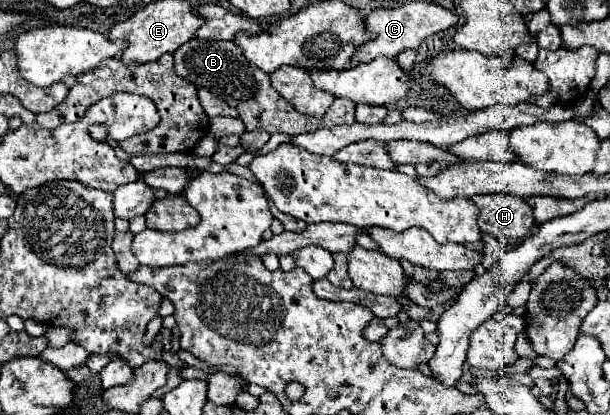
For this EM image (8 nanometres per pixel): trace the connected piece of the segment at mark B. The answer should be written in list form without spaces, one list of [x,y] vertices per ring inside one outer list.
[[[192,38],[174,52],[174,68],[178,76],[190,80],[198,88],[210,90],[214,96],[222,98],[234,108],[238,106],[238,112],[246,130],[266,130],[268,134],[274,134],[274,132],[302,134],[302,132],[310,132],[310,130],[318,130],[318,128],[326,128],[334,124],[340,126],[340,124],[356,122],[354,118],[356,104],[346,98],[336,98],[334,108],[330,108],[330,112],[326,112],[324,116],[300,114],[290,102],[286,102],[270,86],[266,72],[258,70],[256,66],[250,66],[250,62],[242,58],[242,52],[238,50],[238,46],[234,46],[234,42],[212,42],[212,40]]]

